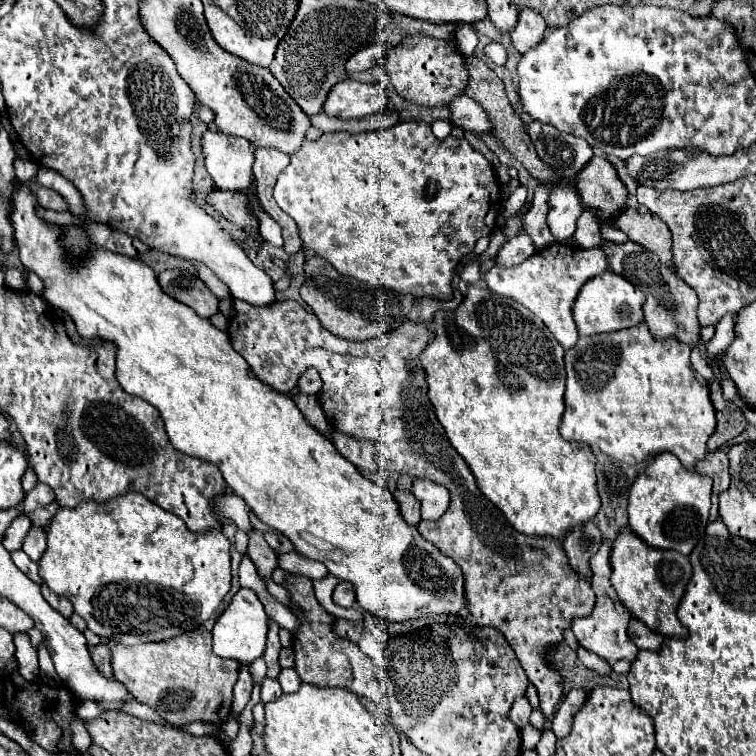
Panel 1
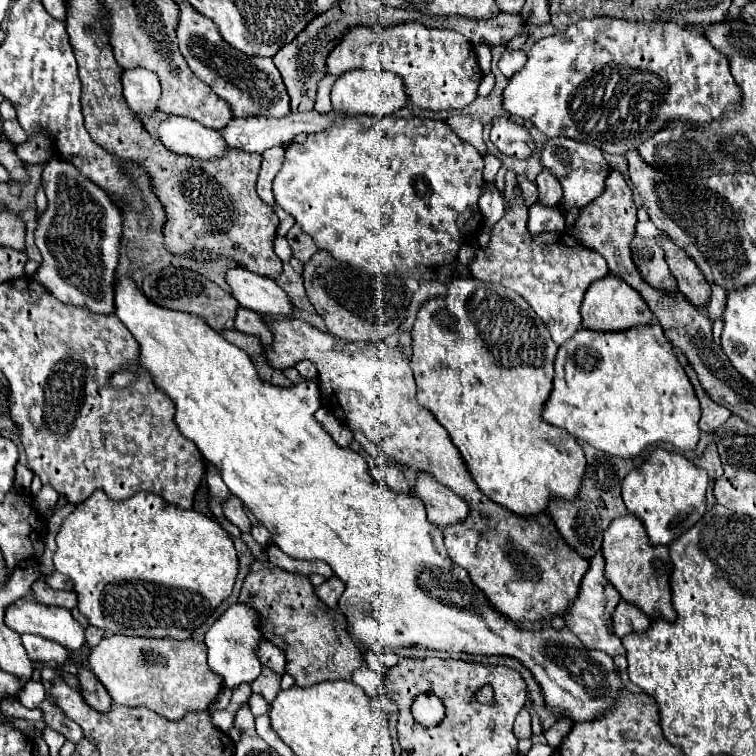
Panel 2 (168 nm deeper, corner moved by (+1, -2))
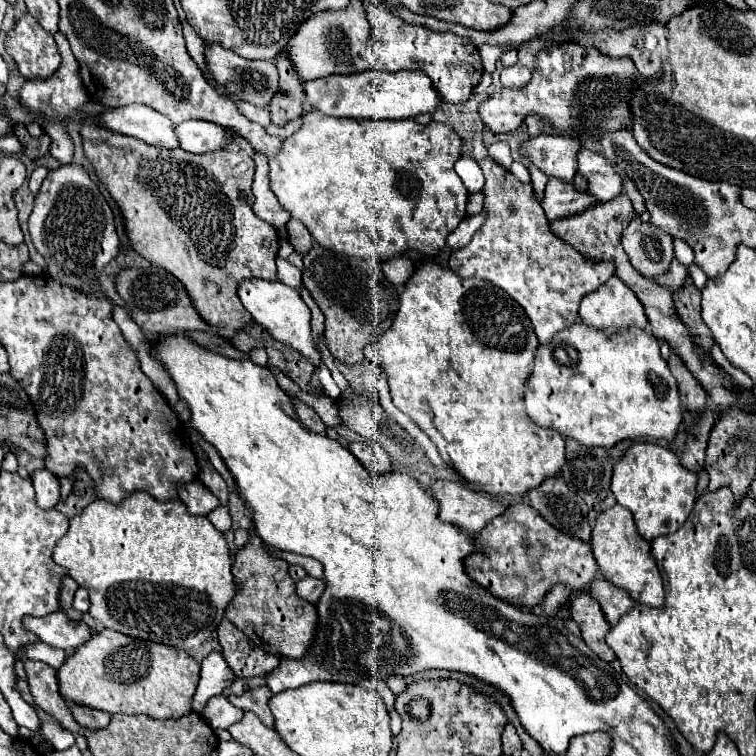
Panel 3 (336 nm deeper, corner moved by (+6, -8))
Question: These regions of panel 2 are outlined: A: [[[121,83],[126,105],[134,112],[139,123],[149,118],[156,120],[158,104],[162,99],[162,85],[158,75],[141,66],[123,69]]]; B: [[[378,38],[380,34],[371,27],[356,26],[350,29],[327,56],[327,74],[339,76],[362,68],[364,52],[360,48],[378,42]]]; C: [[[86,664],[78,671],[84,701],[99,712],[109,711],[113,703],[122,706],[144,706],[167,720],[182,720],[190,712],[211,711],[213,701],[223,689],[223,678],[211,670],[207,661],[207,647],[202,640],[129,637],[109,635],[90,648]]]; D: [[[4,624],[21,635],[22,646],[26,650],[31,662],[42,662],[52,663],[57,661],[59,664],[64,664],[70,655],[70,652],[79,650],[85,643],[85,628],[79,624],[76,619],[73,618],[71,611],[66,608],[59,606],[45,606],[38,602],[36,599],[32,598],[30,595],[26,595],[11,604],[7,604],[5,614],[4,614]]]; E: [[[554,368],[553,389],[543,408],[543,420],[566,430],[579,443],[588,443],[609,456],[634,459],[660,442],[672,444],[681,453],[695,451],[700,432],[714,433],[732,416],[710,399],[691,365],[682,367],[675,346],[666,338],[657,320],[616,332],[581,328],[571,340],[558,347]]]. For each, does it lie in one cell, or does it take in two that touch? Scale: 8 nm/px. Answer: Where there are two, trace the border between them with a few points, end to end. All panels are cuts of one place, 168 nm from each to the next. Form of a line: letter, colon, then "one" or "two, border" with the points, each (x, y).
A: one
B: one
C: two, border (86, 664), (101, 683), (113, 702)
D: two, border (21, 635), (36, 634), (43, 636), (61, 644), (69, 652)
E: two, border (684, 367), (683, 369), (689, 377), (701, 409), (698, 422), (698, 427), (701, 431)

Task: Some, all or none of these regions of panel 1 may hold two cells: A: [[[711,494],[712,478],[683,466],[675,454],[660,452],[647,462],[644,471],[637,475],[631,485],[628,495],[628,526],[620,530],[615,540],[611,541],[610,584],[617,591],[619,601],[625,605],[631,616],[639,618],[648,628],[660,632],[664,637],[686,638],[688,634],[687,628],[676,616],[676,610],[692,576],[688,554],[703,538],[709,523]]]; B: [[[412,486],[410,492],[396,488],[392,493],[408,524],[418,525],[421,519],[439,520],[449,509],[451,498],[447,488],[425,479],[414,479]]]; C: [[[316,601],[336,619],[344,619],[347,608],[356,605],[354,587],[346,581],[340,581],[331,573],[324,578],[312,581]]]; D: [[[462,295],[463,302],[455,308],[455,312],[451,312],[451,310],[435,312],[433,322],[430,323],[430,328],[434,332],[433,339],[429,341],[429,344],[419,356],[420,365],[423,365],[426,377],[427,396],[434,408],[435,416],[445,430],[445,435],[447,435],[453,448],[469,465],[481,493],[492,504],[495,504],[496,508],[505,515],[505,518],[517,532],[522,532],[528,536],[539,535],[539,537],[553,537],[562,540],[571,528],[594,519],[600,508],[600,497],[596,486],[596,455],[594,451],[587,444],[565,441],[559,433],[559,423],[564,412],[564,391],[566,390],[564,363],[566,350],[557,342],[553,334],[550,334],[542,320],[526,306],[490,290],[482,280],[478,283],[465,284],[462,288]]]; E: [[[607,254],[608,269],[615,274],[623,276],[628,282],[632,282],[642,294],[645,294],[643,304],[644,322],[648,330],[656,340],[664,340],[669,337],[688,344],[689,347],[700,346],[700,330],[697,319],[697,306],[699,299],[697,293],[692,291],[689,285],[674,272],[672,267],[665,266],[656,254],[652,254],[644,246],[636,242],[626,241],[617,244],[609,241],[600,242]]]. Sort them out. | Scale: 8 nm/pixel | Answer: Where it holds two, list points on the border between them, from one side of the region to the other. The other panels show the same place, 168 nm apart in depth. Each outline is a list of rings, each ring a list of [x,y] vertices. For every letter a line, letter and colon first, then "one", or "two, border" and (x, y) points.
A: two, border (628, 524), (630, 529), (648, 545), (661, 549), (676, 549), (687, 556)
B: two, border (411, 490), (411, 493), (420, 504), (419, 511), (422, 518)
C: two, border (339, 580), (333, 589), (331, 599), (337, 605), (345, 608)
D: one
E: one

